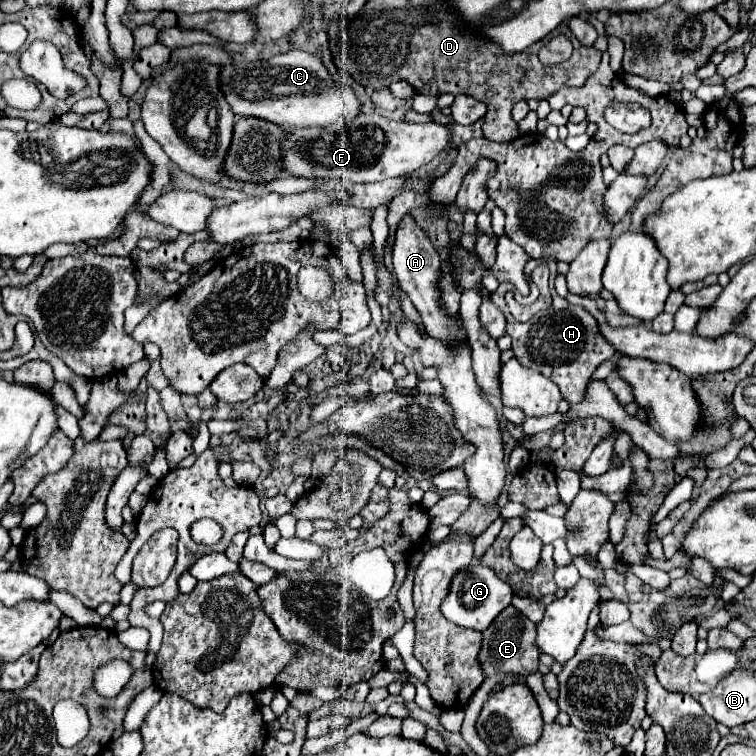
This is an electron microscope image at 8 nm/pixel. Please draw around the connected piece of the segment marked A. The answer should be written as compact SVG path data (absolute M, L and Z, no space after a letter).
M411 217L403 219L403 227L397 229L397 239L395 239L395 247L393 247L393 267L395 267L395 275L399 279L399 287L407 293L407 297L413 301L415 309L421 313L421 319L427 327L427 331L441 339L441 341L455 341L455 339L463 339L465 337L465 329L463 327L455 327L455 321L443 311L441 307L441 293L437 287L437 277L439 277L439 269L441 269L441 259L433 247L433 243L427 239L427 235L413 223Z

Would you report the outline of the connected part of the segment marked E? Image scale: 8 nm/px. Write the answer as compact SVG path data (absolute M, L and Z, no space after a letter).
M507 607L491 627L483 631L483 647L479 653L481 665L485 675L495 675L495 673L517 673L517 675L531 675L539 667L539 651L535 645L537 637L537 625L529 621L521 611L515 607Z

